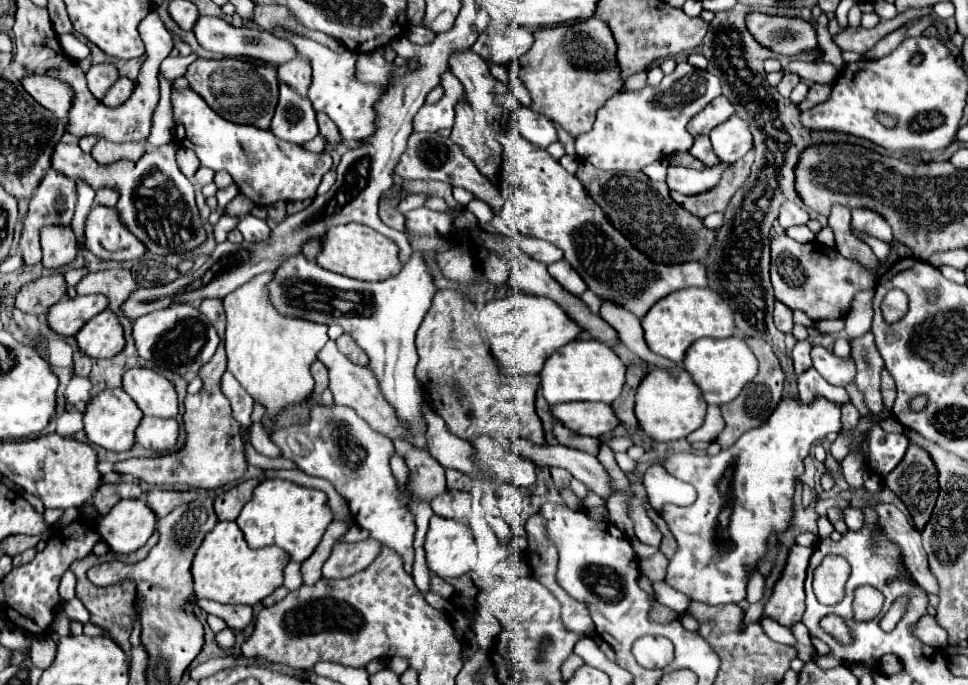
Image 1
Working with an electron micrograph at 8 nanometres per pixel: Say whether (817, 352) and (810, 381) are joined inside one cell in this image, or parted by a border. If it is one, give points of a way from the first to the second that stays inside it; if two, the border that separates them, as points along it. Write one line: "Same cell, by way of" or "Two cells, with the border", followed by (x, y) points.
Two cells, with the border (813, 366), (814, 369), (816, 369), (816, 371), (818, 371), (818, 373), (824, 379), (826, 379), (828, 383), (830, 383), (830, 385), (845, 388)

